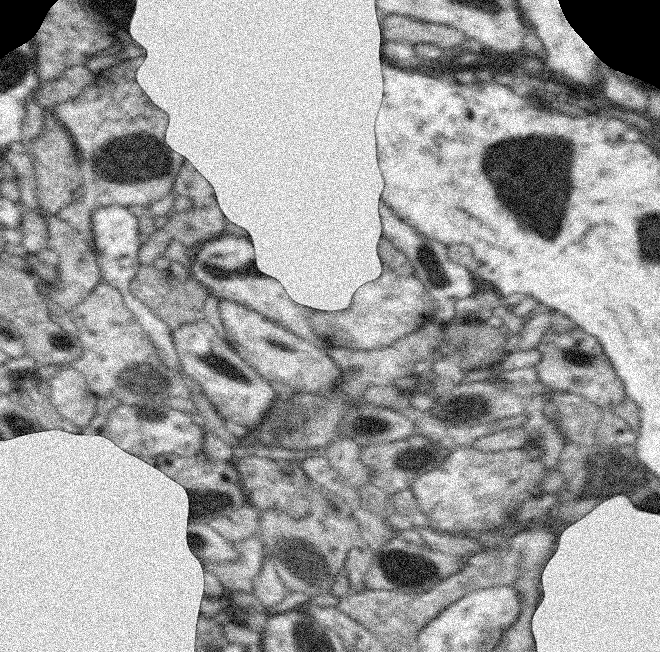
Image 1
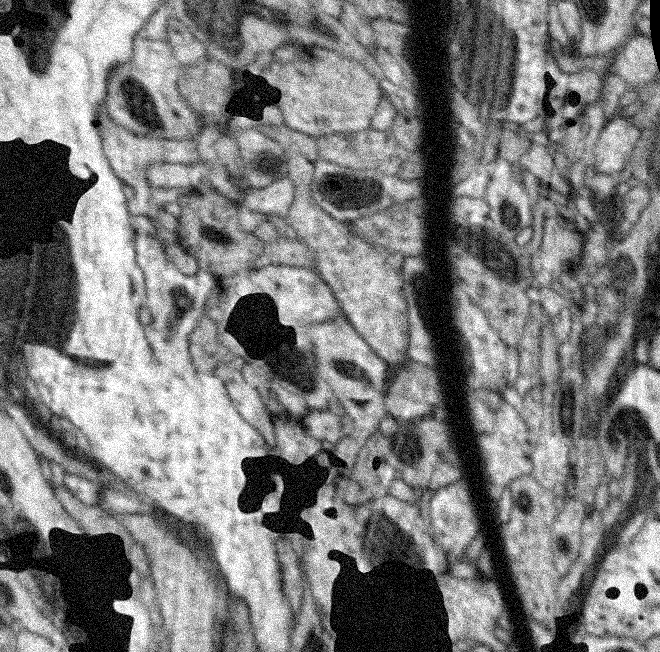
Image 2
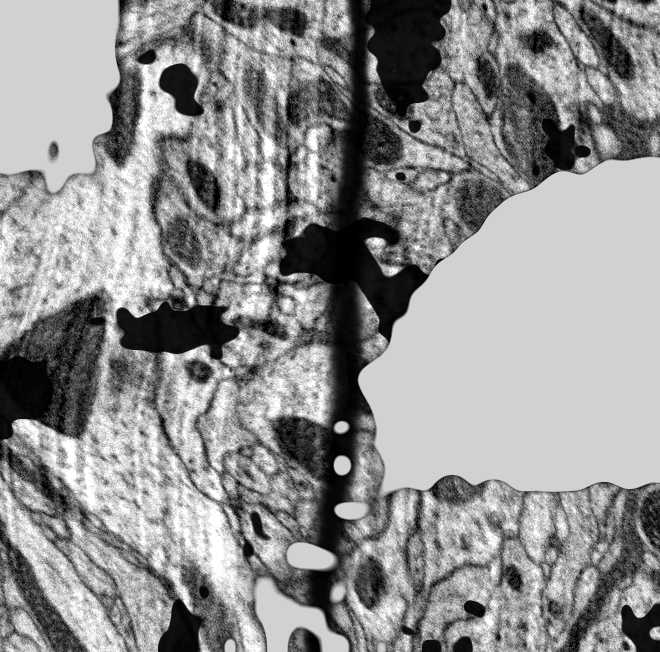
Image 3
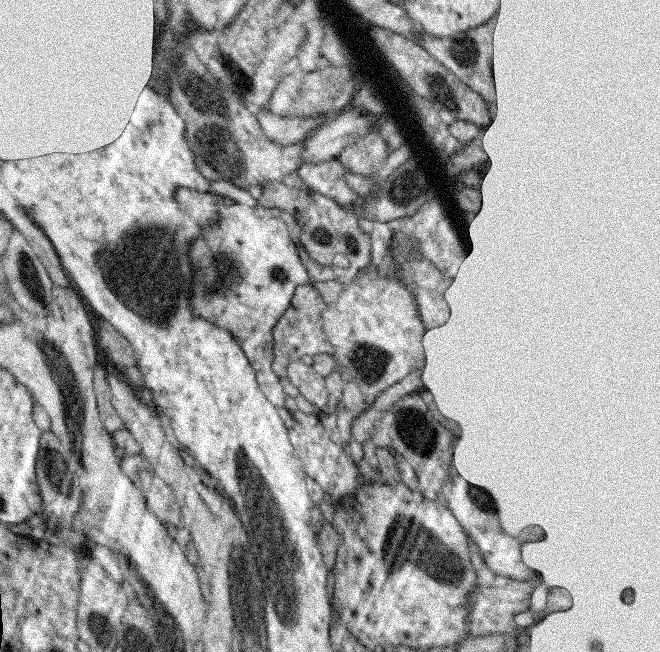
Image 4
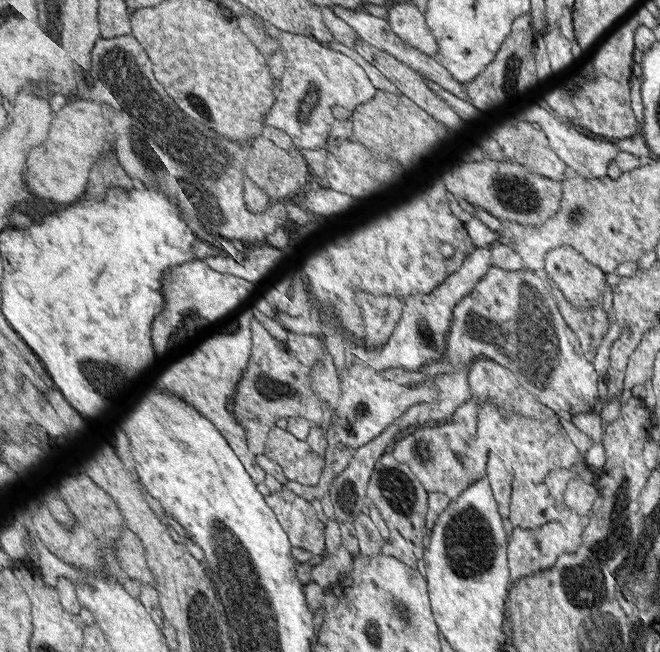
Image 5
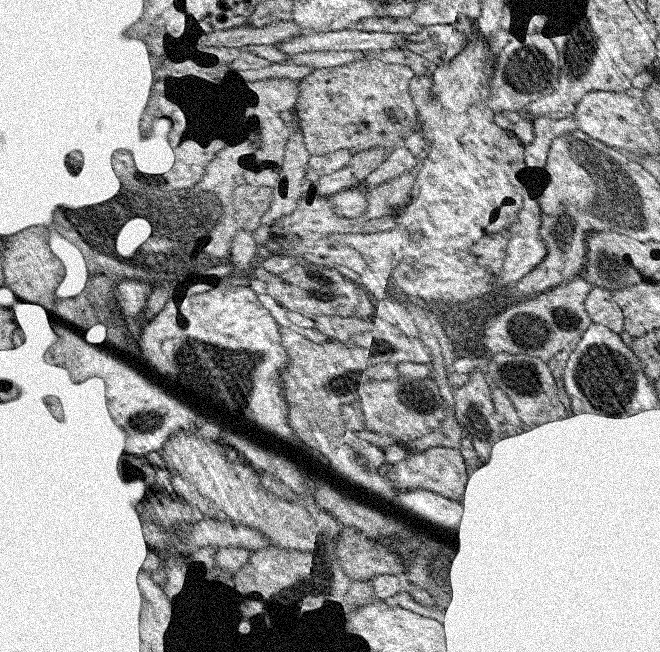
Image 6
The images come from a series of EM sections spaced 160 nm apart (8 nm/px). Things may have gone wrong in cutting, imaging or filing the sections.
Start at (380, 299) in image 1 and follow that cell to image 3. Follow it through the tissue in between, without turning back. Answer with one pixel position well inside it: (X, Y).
(304, 396)

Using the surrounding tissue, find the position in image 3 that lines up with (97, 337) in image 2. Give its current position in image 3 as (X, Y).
(107, 406)

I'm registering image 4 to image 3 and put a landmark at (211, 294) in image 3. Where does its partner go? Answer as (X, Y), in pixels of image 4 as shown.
(246, 191)

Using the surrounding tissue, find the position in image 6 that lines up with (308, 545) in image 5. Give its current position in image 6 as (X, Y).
(456, 489)

